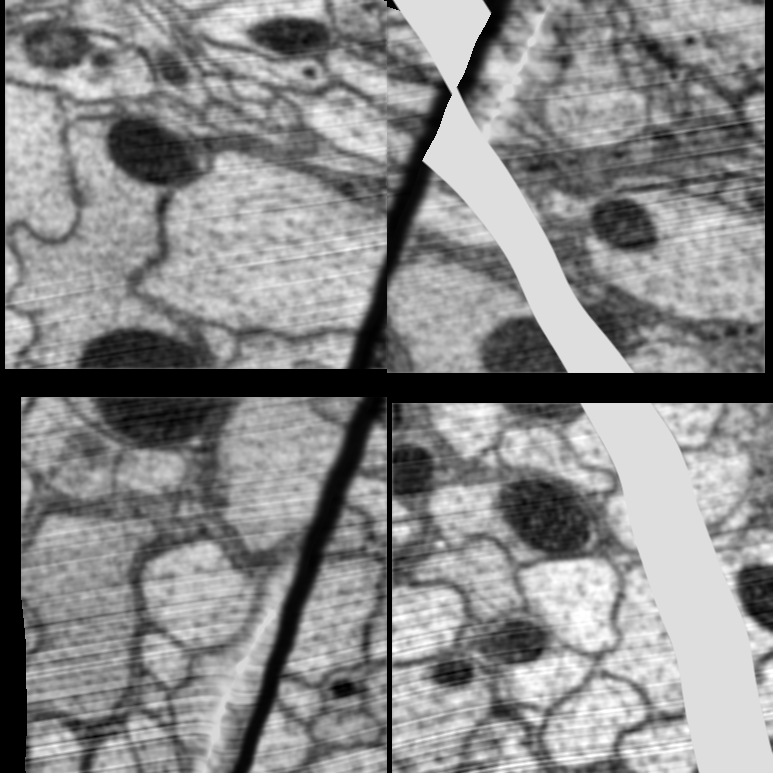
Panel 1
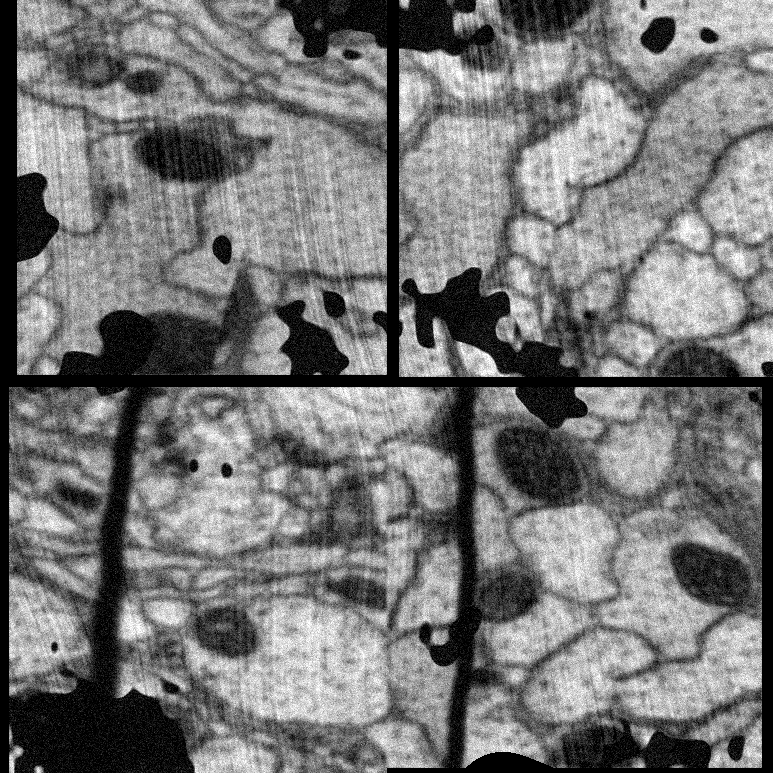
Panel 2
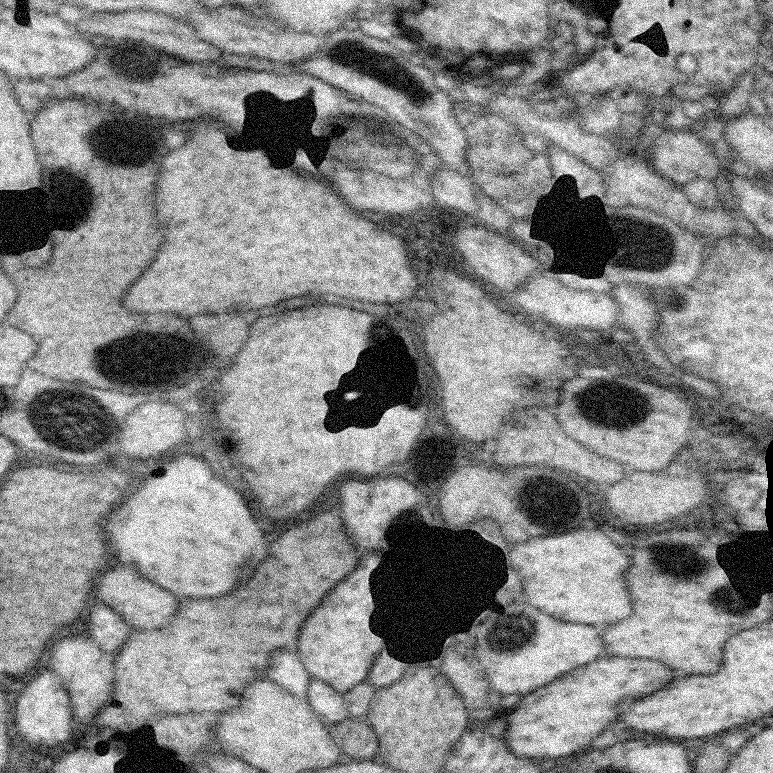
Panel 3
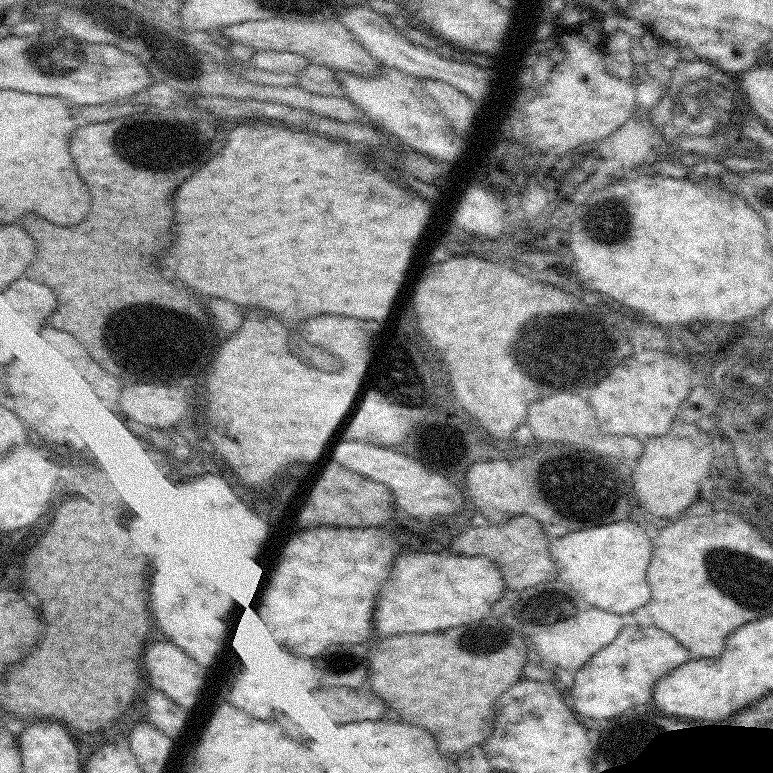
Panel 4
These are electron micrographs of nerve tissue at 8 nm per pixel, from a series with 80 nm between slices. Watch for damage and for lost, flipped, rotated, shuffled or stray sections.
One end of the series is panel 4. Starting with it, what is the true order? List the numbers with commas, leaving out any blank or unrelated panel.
4, 1, 2, 3

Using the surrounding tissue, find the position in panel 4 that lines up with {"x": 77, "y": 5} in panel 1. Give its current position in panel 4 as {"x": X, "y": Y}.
{"x": 79, "y": 14}

